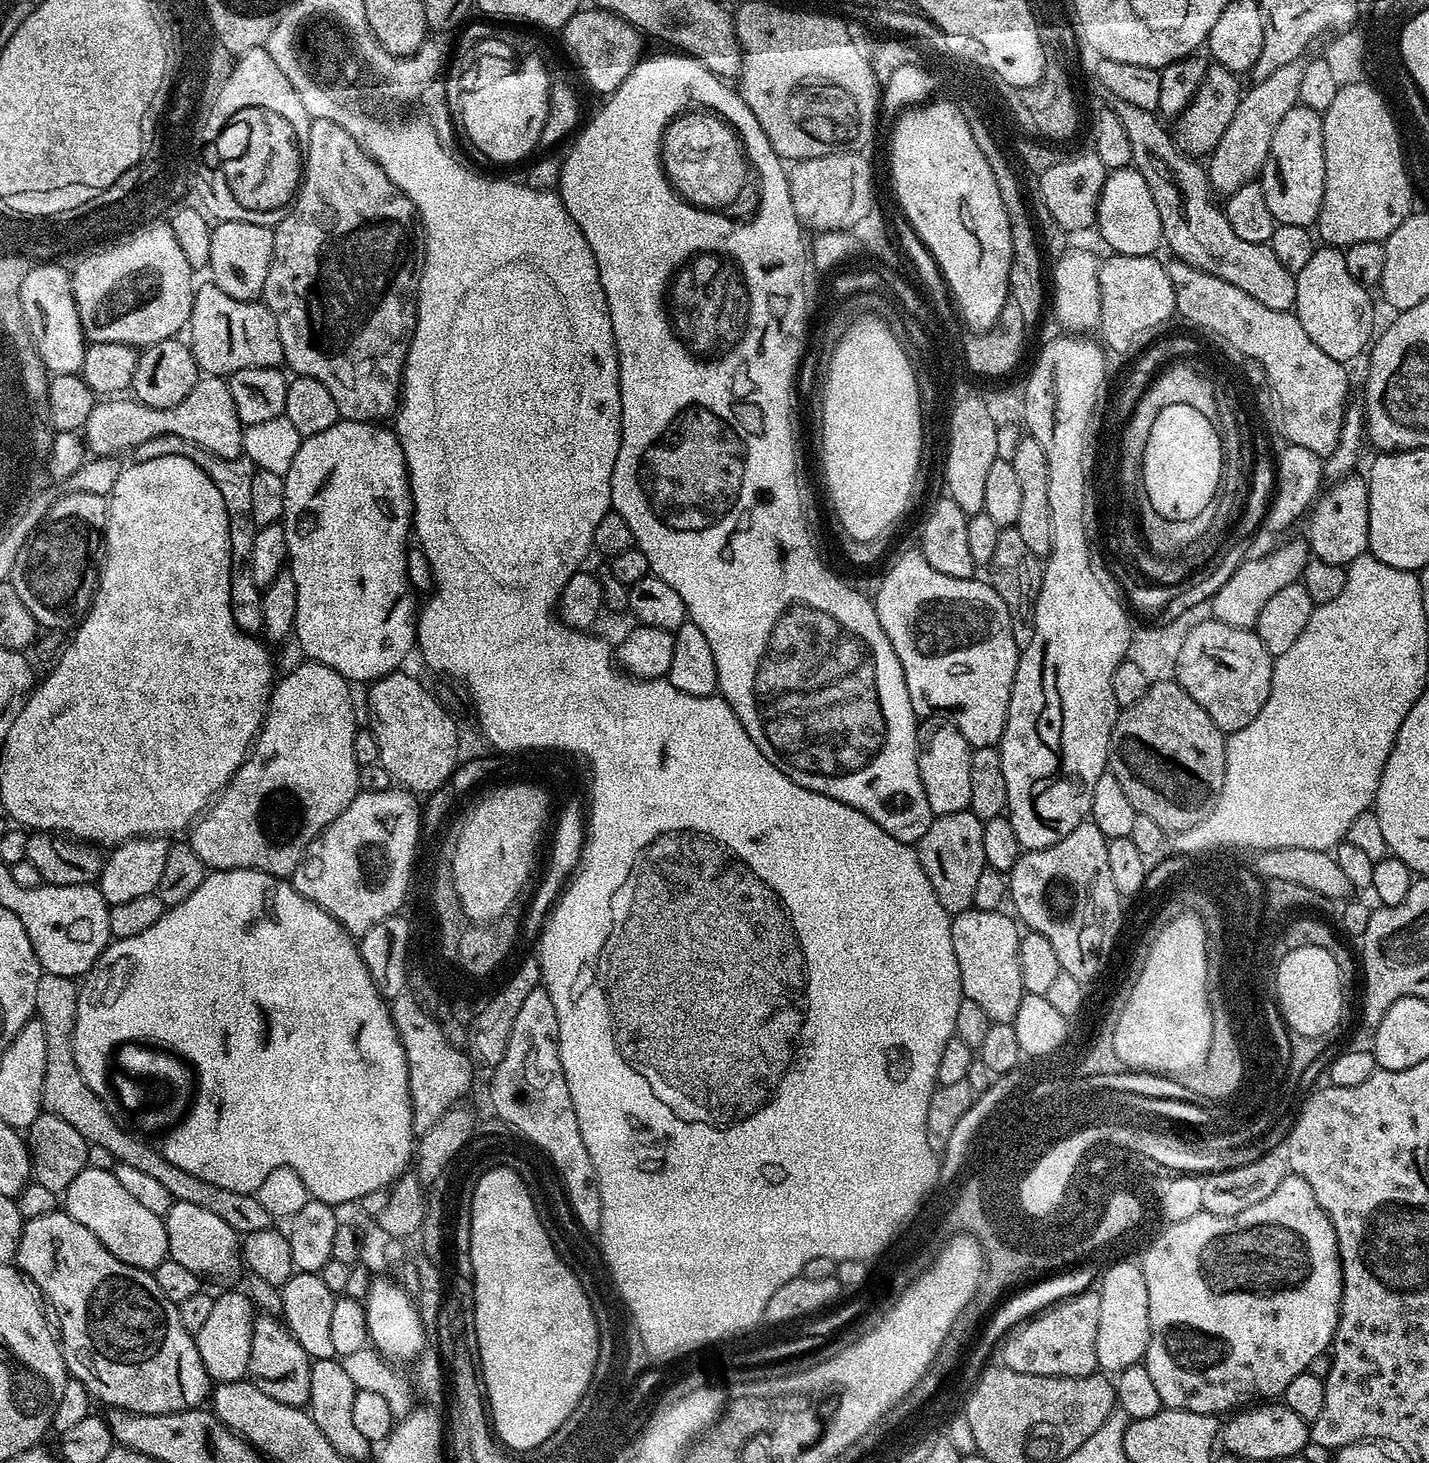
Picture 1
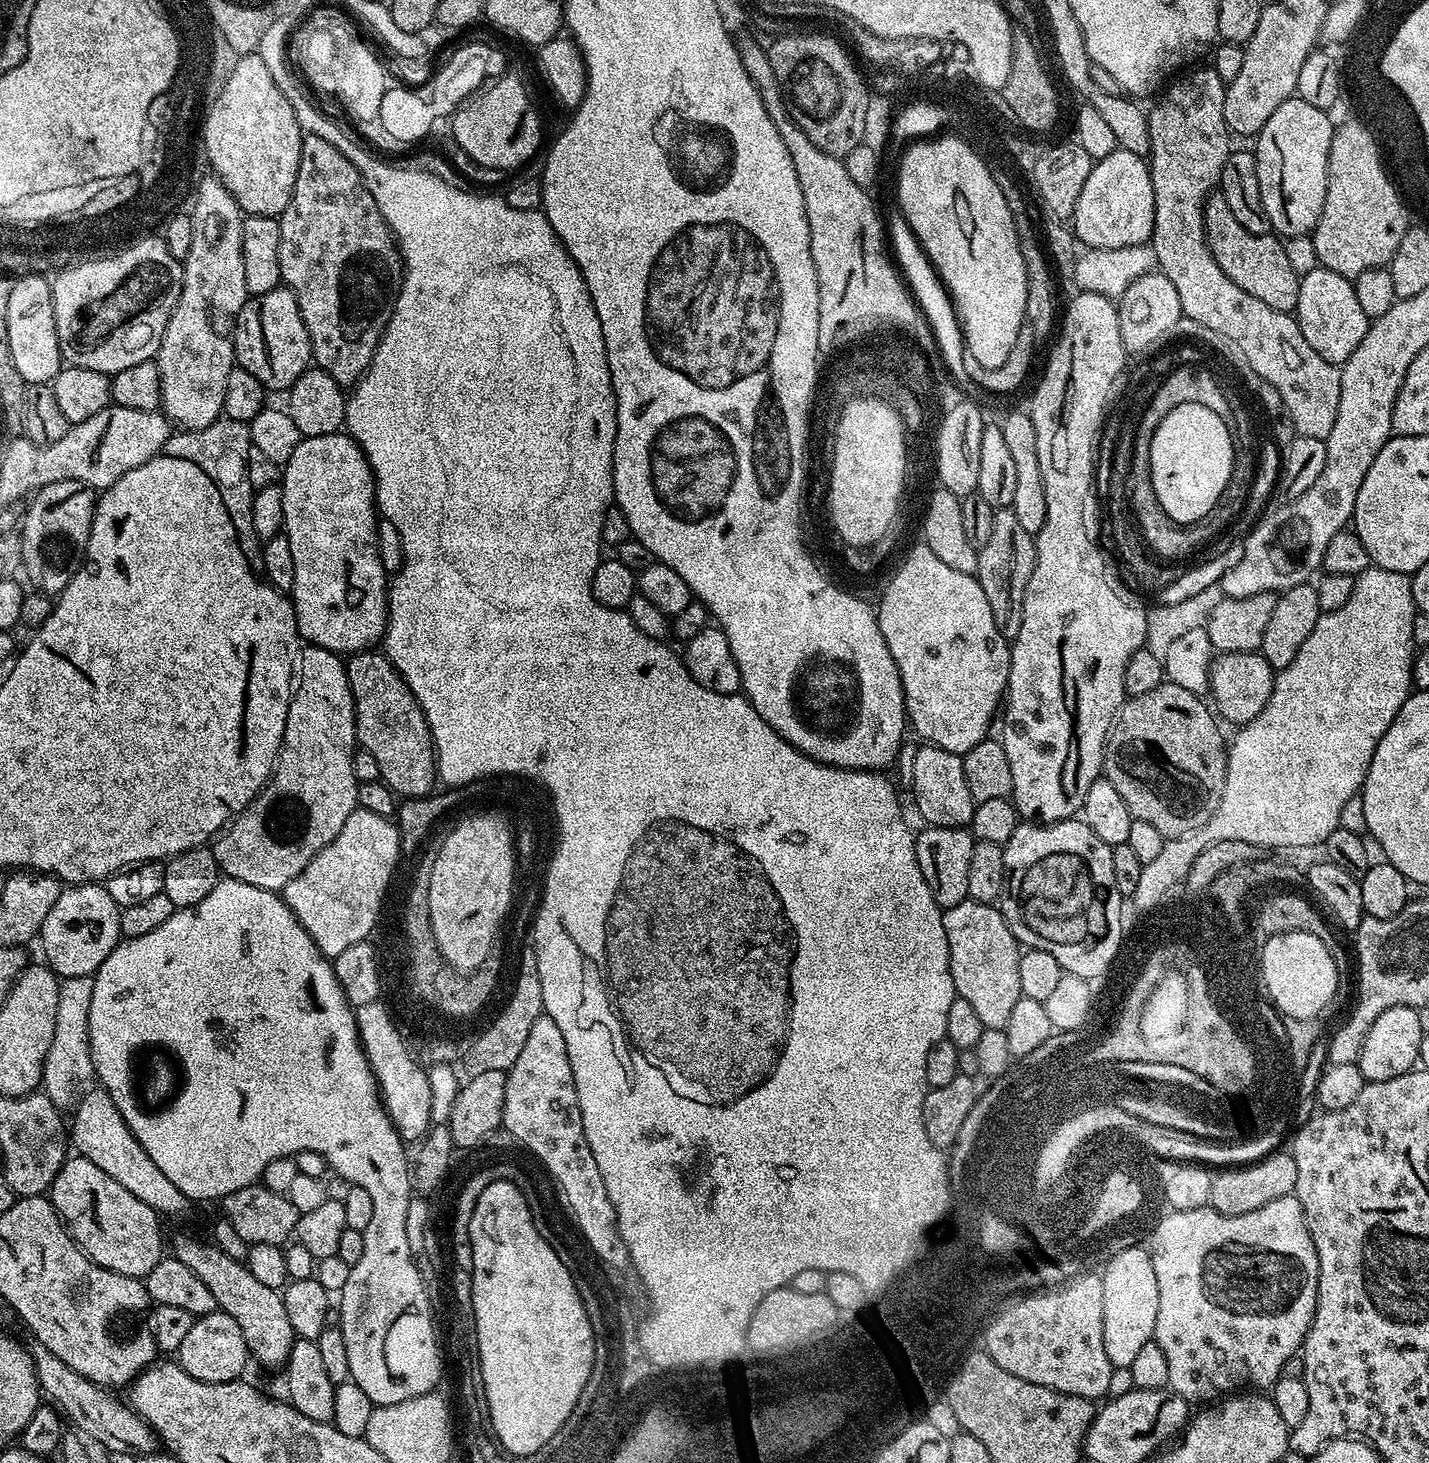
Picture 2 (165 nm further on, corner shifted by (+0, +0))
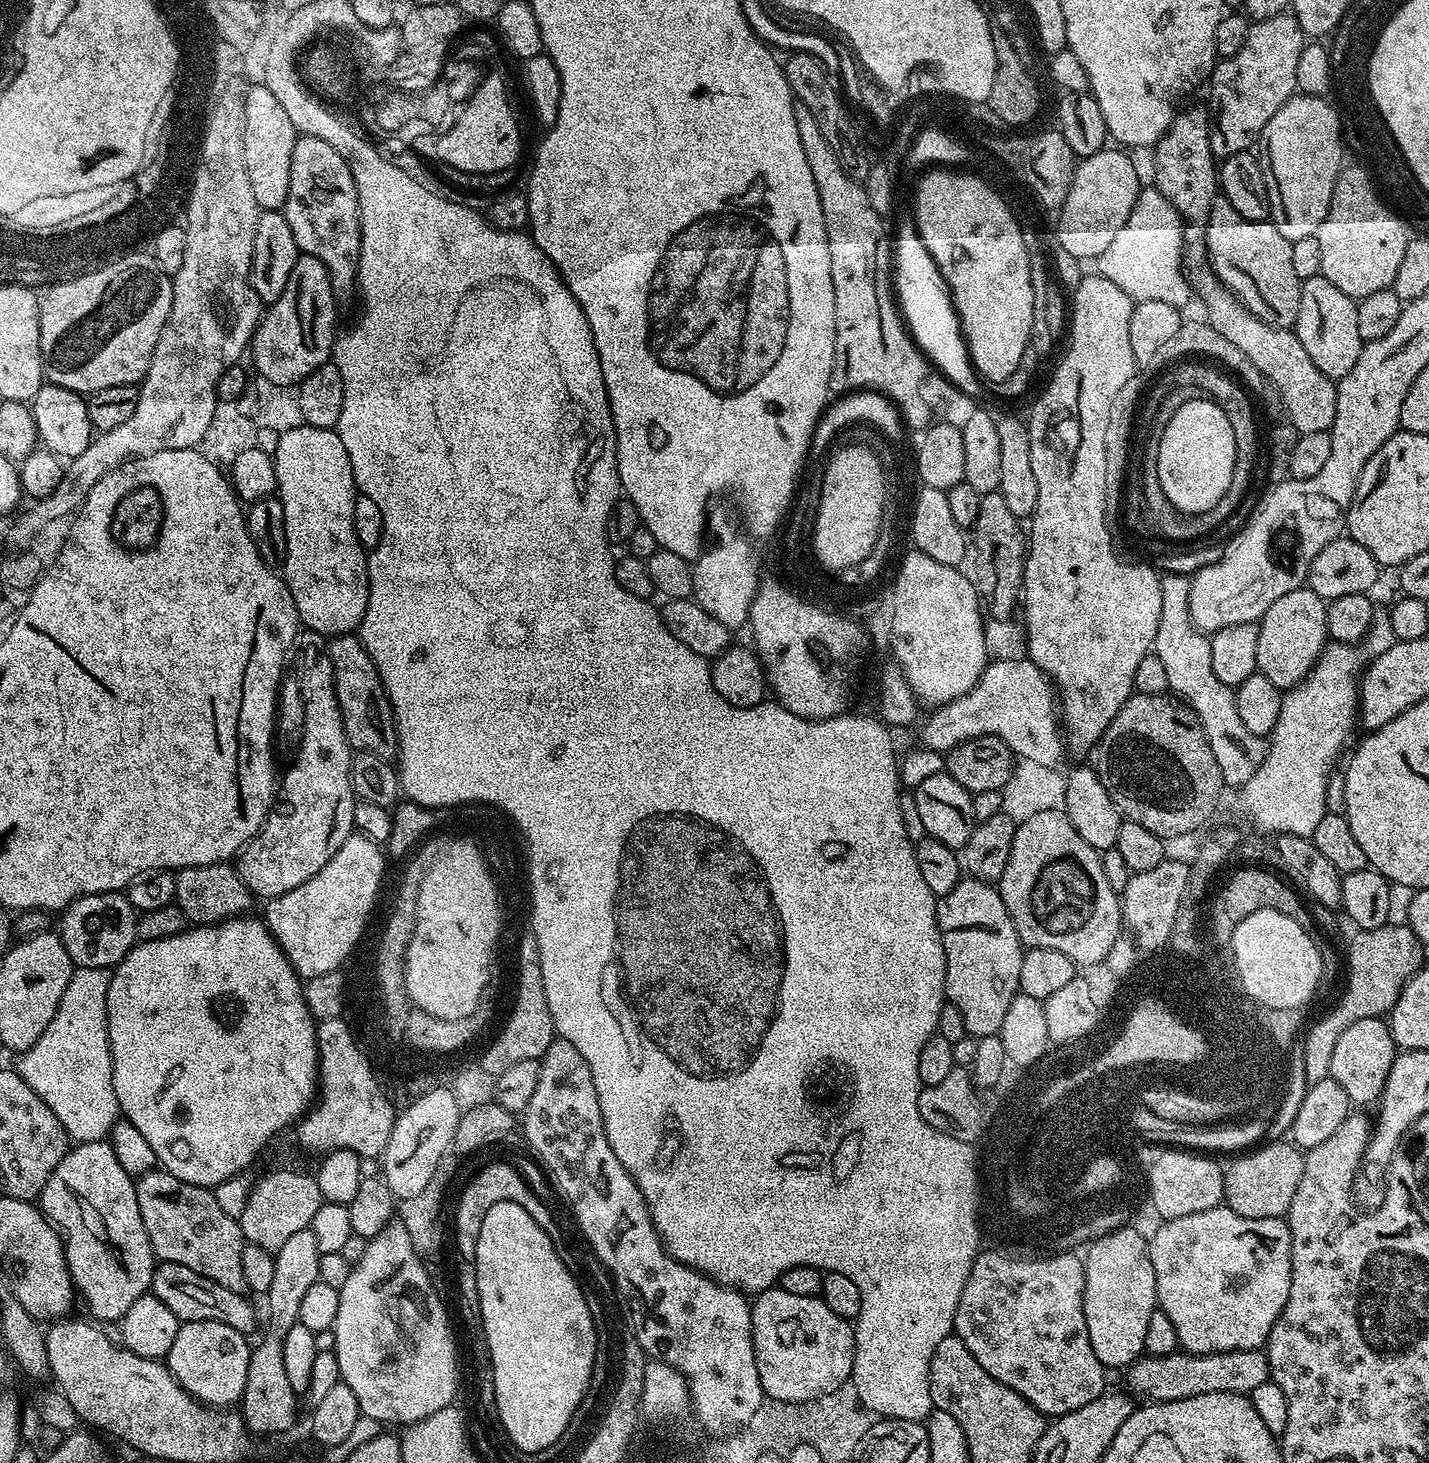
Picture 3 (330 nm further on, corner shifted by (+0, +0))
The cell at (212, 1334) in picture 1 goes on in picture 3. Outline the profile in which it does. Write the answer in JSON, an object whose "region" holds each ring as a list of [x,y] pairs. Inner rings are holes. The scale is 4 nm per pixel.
{"region":[[[185,1320],[178,1330],[178,1338],[174,1338],[174,1346],[170,1346],[166,1363],[174,1378],[194,1399],[205,1406],[221,1410],[229,1406],[236,1406],[243,1401],[246,1390],[246,1374],[250,1374],[250,1347],[249,1337],[243,1332],[234,1330],[234,1326],[226,1326],[222,1322],[209,1320]]]}

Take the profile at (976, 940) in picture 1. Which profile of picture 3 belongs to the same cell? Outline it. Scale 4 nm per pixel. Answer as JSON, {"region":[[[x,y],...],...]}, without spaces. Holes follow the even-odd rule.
{"region":[[[960,879],[954,890],[950,890],[950,894],[937,899],[936,921],[940,927],[940,937],[946,954],[944,995],[947,1003],[958,1006],[969,1036],[979,1038],[997,1035],[1002,1026],[1002,1018],[1006,1018],[1010,1002],[1020,992],[1020,971],[1026,951],[1025,945],[1020,943],[1018,930],[1006,910],[1006,902],[1002,902],[999,887],[990,885],[985,880]]]}

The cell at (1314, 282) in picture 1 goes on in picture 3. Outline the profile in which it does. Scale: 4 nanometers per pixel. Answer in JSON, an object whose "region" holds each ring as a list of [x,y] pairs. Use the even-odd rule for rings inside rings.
{"region":[[[1315,276],[1300,285],[1298,318],[1294,325],[1296,337],[1302,346],[1306,346],[1306,354],[1310,354],[1314,366],[1318,366],[1322,374],[1337,382],[1343,376],[1348,376],[1350,370],[1354,370],[1354,362],[1358,362],[1362,347],[1356,306],[1357,301],[1342,294],[1342,290],[1338,290],[1338,286],[1334,286],[1334,282],[1325,276]]]}

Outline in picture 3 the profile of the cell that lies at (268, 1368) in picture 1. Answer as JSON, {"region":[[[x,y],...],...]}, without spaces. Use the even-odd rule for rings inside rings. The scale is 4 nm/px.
{"region":[[[163,1170],[145,1173],[135,1181],[135,1185],[142,1226],[146,1226],[157,1261],[187,1266],[194,1270],[194,1274],[202,1274],[202,1278],[226,1286],[226,1290],[248,1292],[242,1274],[242,1250],[246,1241],[240,1221],[218,1206],[213,1189],[182,1182],[182,1178]]]}

